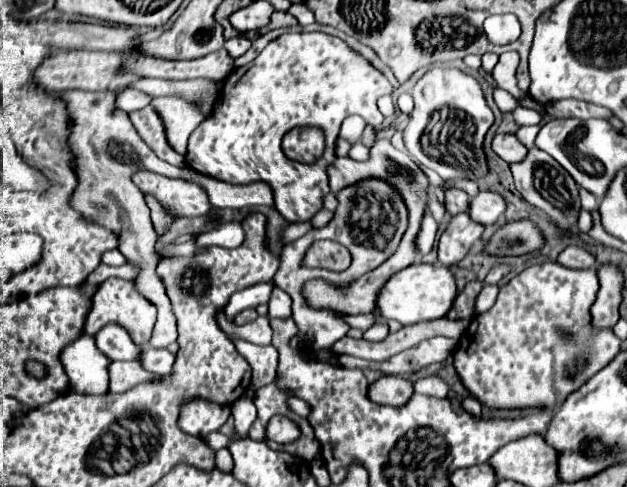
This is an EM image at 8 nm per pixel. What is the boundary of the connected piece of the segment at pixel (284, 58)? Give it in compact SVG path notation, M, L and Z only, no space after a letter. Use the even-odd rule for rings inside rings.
M285 33L271 41L259 57L255 57L245 67L235 69L227 77L227 103L220 98L213 110L216 121L203 121L189 137L186 164L209 177L231 185L247 185L255 181L269 183L273 189L275 209L291 223L307 221L317 211L323 209L323 197L329 193L327 167L335 161L335 141L339 137L339 127L343 119L351 113L365 113L365 121L379 129L383 125L383 115L377 109L377 99L381 95L391 95L393 85L387 77L375 69L367 59L355 53L339 37L325 33ZM293 127L321 127L325 131L325 155L311 165L289 161L279 145L283 135Z

